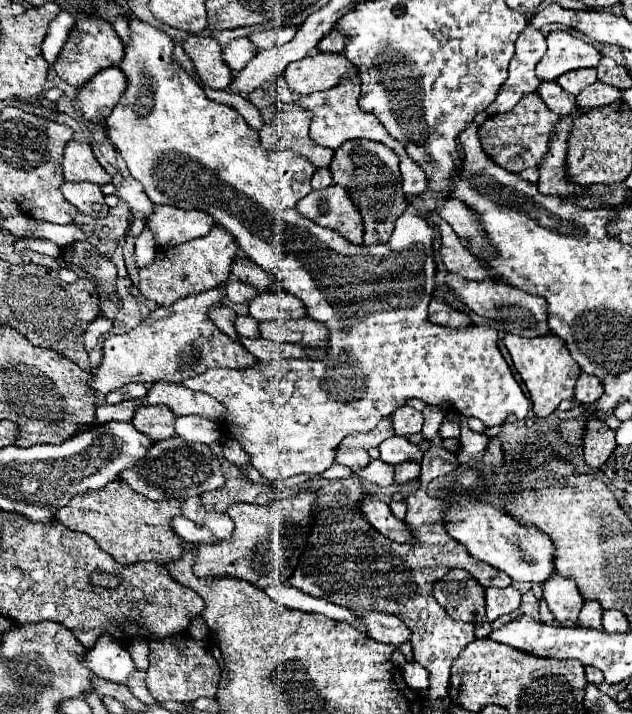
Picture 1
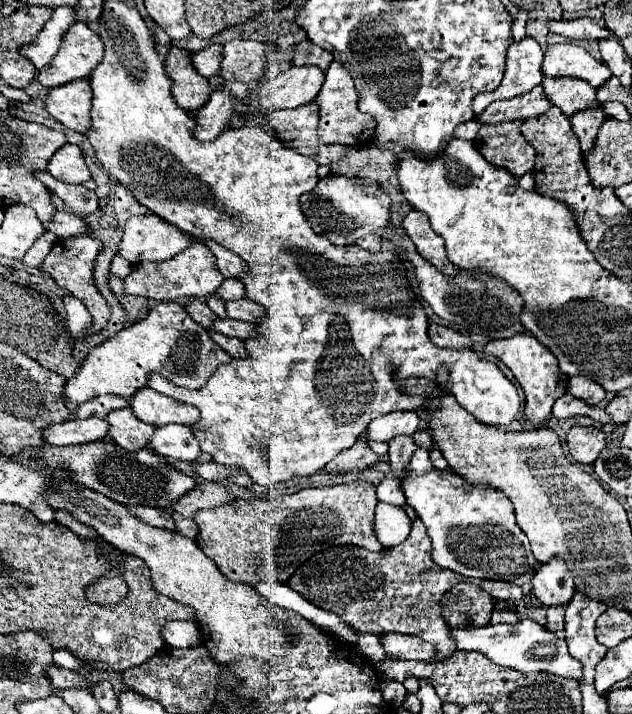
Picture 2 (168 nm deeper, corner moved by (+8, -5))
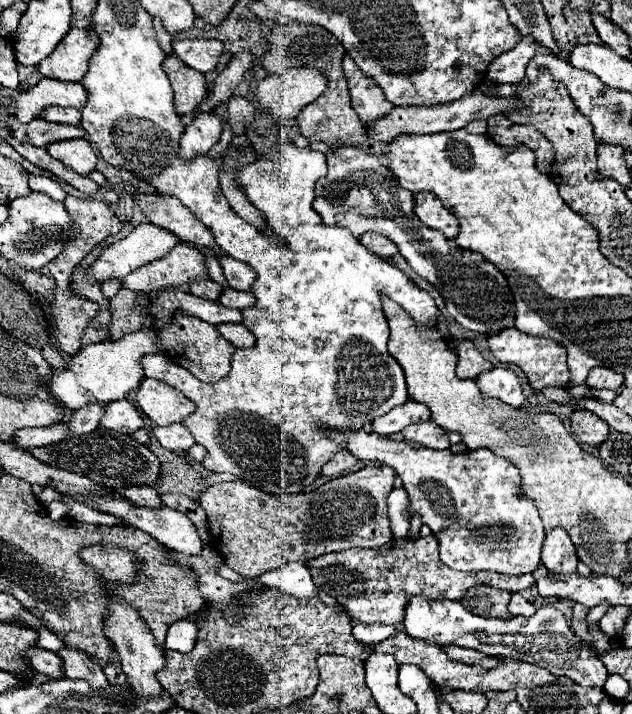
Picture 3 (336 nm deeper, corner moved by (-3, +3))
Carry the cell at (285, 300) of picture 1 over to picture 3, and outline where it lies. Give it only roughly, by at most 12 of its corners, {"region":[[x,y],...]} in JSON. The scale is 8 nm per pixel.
{"region":[[224,289],[224,307],[246,309],[256,303],[252,291]]}

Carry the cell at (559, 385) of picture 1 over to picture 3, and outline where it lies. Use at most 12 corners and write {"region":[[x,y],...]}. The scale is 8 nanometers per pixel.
{"region":[[512,327],[488,337],[498,361],[518,365],[534,391],[562,387],[566,349]]}

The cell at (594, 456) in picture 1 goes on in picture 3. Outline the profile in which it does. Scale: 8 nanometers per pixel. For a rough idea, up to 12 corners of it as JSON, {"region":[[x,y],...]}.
{"region":[[584,409],[572,413],[572,433],[582,445],[598,447],[608,425]]}

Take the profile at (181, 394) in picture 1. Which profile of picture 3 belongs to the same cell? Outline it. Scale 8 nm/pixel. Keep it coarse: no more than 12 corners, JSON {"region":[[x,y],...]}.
{"region":[[142,379],[138,409],[154,425],[184,421],[196,405],[164,381]]}

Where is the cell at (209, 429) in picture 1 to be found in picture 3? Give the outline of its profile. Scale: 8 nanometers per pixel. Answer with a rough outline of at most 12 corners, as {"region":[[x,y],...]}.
{"region":[[182,423],[154,427],[158,443],[172,453],[194,445]]}

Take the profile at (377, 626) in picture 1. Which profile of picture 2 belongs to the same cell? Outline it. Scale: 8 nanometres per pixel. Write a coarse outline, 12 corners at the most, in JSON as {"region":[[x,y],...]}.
{"region":[[403,633],[381,635],[387,657],[427,661],[435,647]]}

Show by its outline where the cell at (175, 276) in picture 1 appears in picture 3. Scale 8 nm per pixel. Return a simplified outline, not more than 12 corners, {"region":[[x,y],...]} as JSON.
{"region":[[190,245],[128,275],[130,291],[180,287],[204,277],[204,255]]}

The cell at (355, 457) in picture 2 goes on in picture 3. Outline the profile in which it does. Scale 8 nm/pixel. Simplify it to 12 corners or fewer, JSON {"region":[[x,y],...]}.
{"region":[[338,451],[322,475],[334,479],[358,465],[348,451]]}

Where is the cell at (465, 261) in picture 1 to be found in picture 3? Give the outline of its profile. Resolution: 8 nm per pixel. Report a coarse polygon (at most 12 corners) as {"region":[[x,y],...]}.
{"region":[[430,191],[414,193],[414,213],[448,241],[458,221]]}

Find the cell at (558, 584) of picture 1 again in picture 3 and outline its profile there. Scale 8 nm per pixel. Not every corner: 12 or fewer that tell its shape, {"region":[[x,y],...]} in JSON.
{"region":[[552,529],[542,543],[550,575],[576,571],[576,551],[564,529]]}

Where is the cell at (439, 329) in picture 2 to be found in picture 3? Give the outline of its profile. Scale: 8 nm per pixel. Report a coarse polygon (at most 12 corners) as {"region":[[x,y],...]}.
{"region":[[474,343],[456,345],[460,379],[478,379],[492,365]]}

